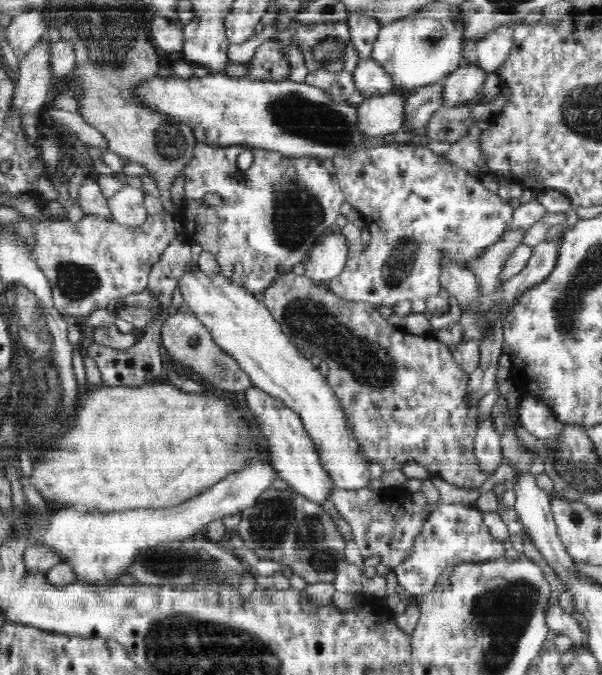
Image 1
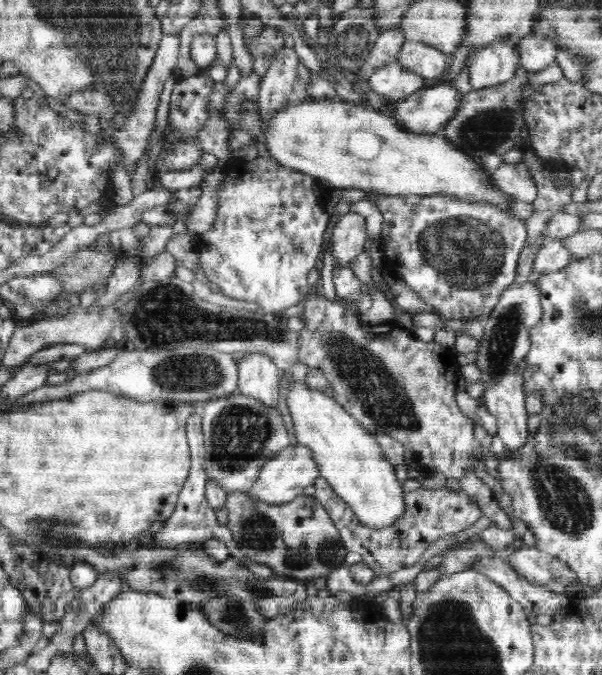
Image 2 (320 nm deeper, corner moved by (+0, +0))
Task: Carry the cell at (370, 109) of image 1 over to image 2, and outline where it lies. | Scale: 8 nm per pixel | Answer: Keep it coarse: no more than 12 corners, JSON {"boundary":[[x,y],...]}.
{"boundary":[[442,83],[396,102],[394,119],[418,135],[442,133],[463,100]]}

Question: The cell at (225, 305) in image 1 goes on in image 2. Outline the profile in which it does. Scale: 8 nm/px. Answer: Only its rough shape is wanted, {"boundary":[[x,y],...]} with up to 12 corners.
{"boundary":[[294,382],[297,442],[362,524],[404,516],[374,433]]}

